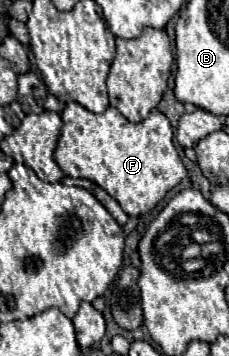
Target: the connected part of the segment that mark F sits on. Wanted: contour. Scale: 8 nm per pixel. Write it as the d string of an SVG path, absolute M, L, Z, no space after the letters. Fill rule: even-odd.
M70 102L62 110L62 122L62 134L54 152L54 160L60 166L60 170L70 178L86 178L104 188L128 216L148 214L166 196L170 188L174 188L182 178L186 178L186 168L174 148L172 126L168 118L158 110L152 112L140 124L132 124L116 108L108 108L102 114L94 114L84 106Z

